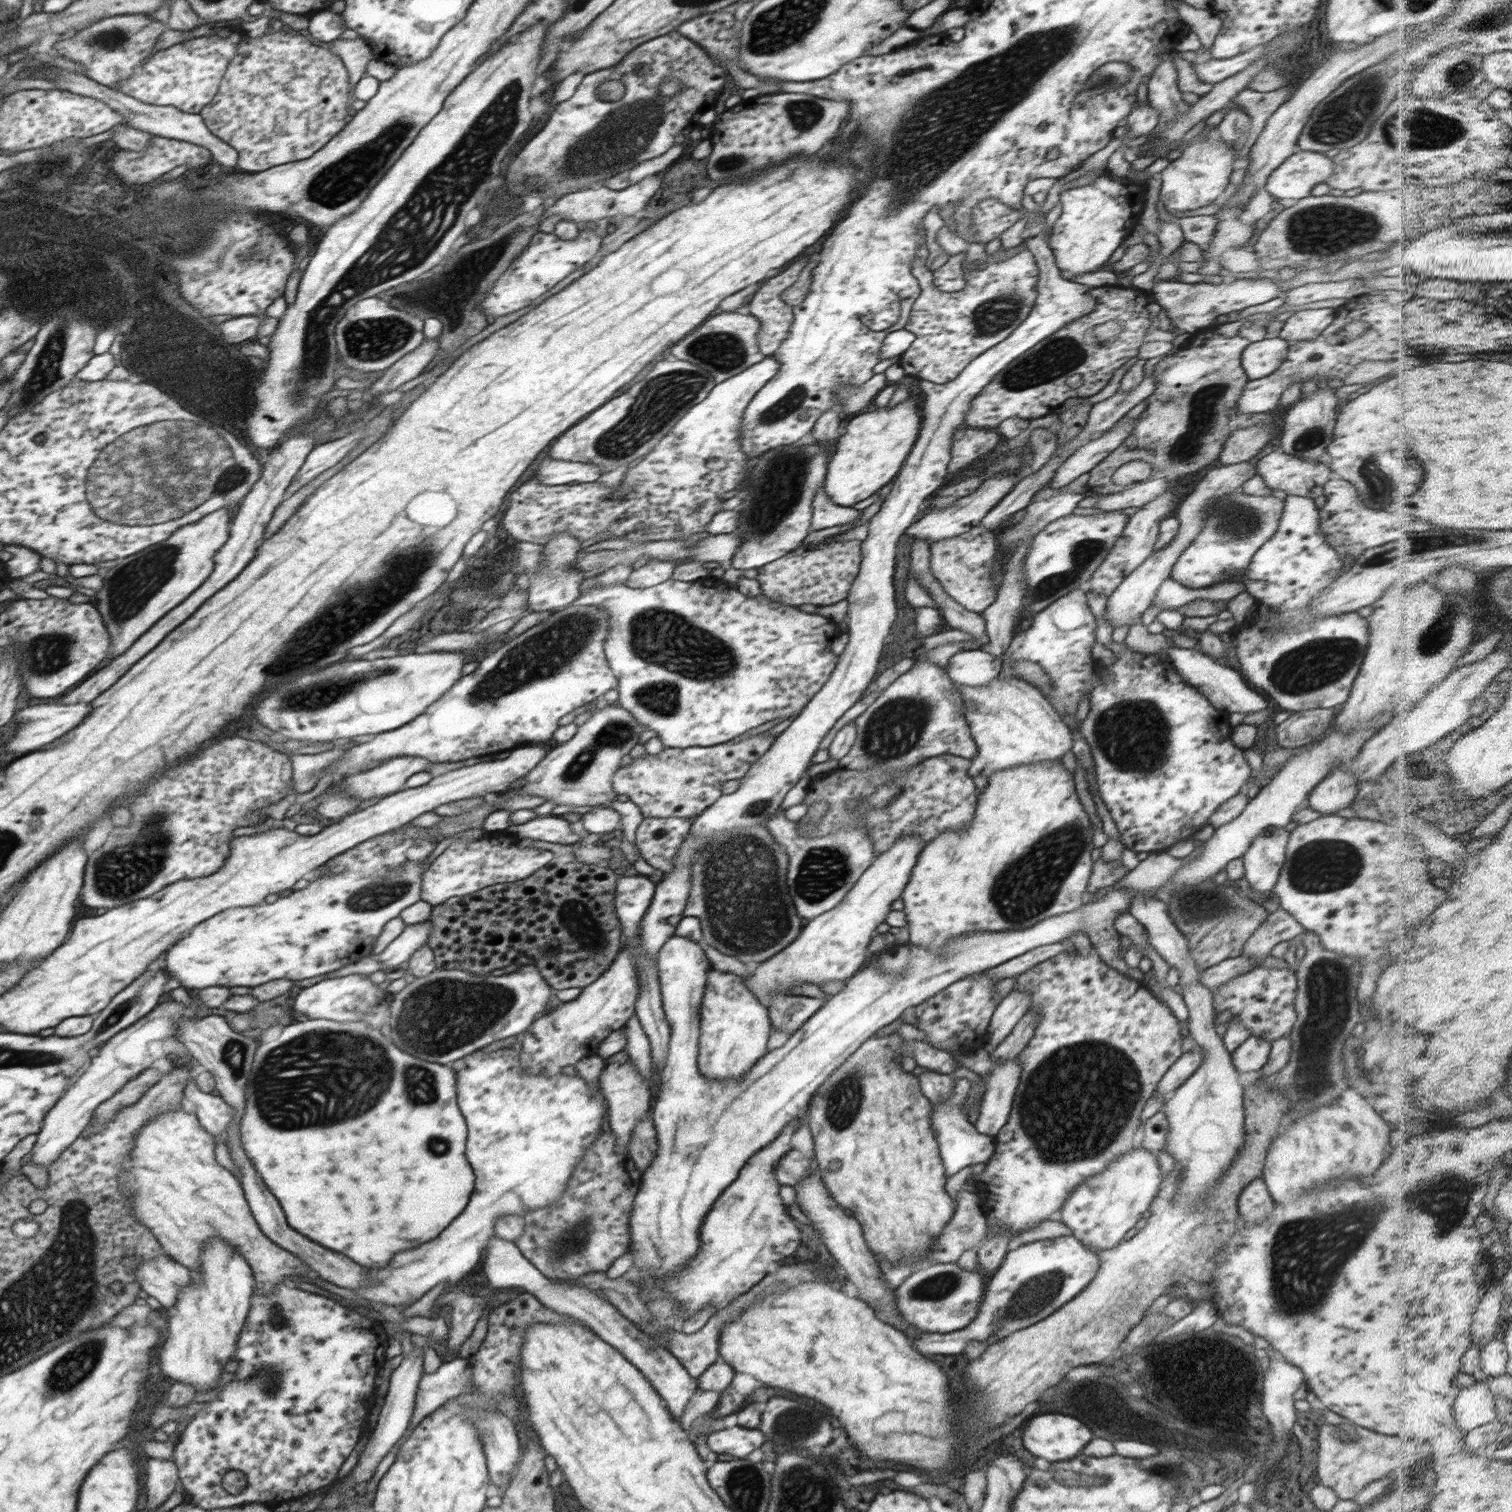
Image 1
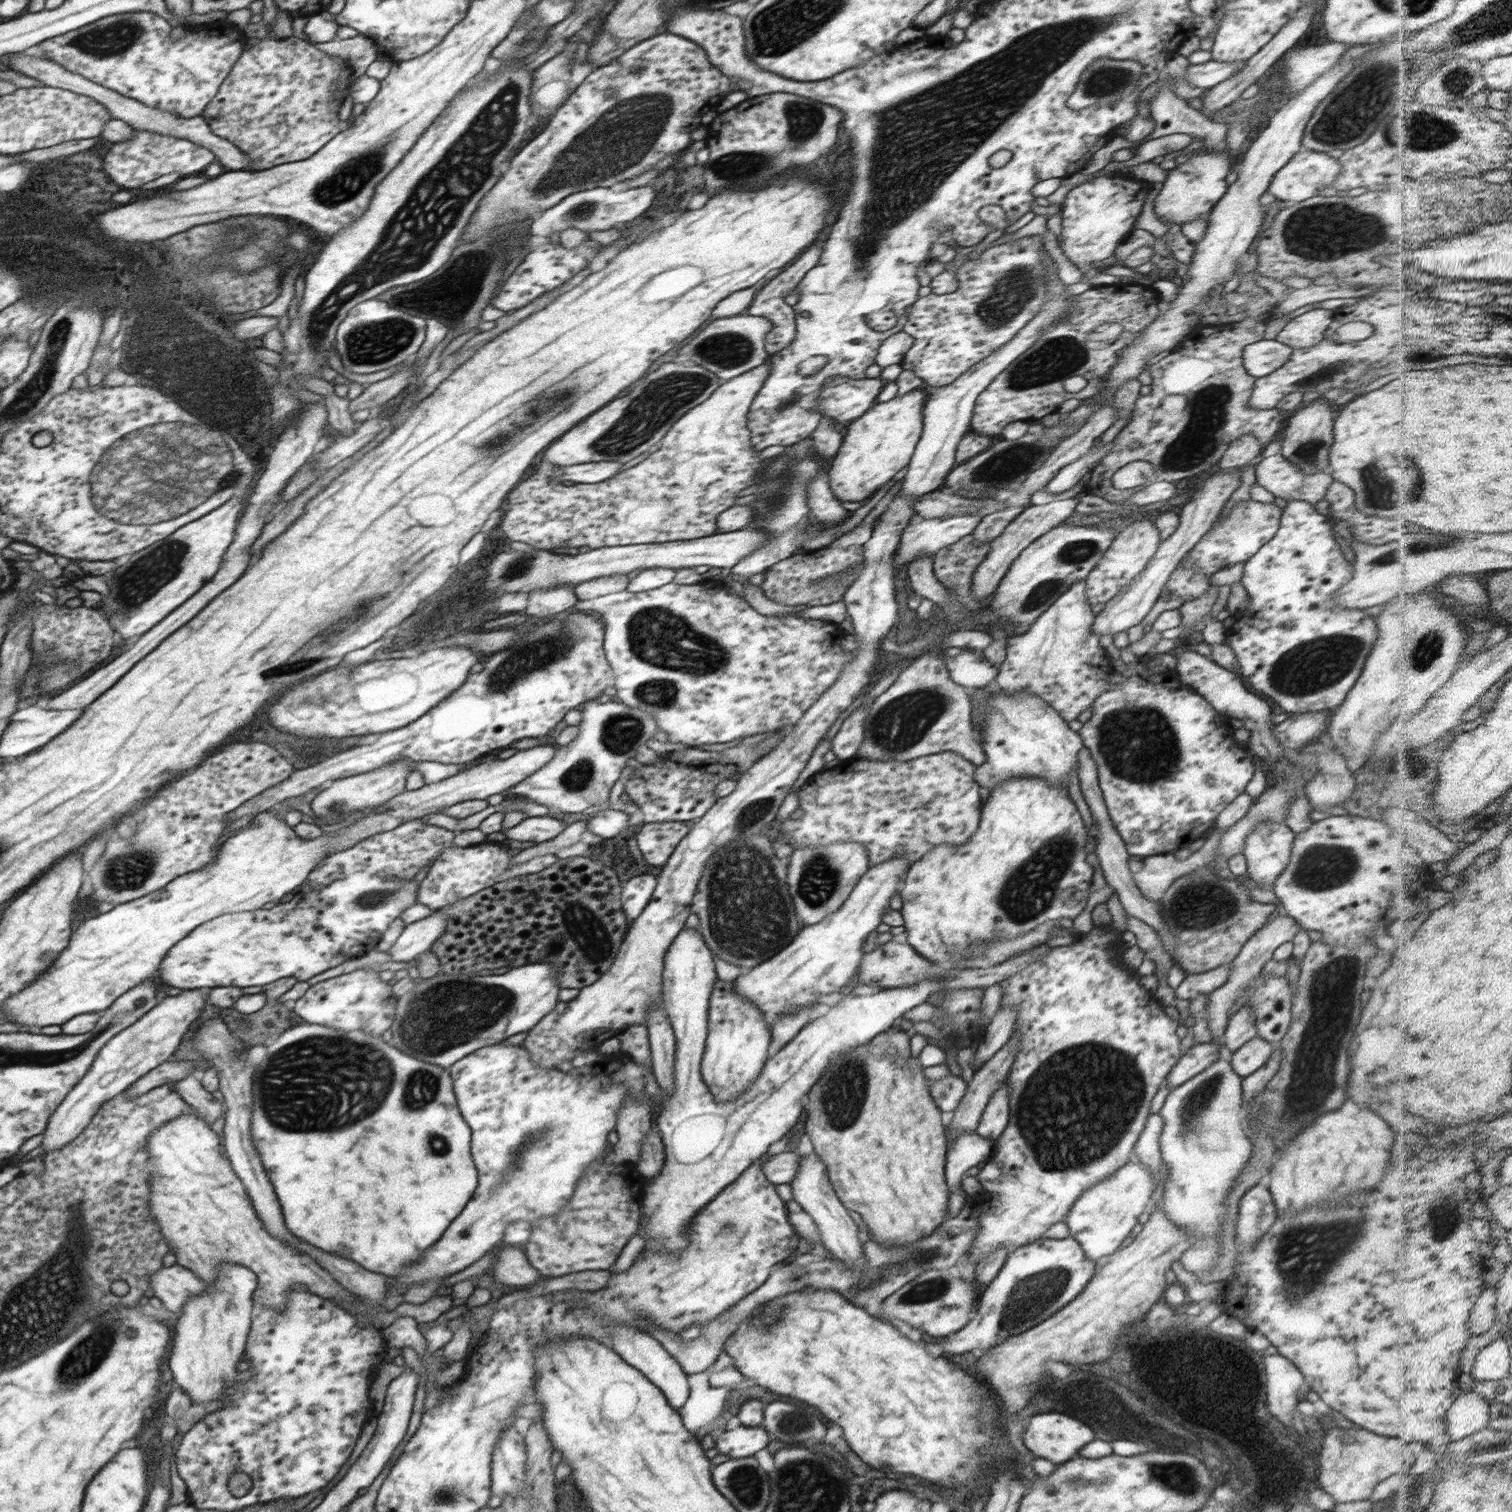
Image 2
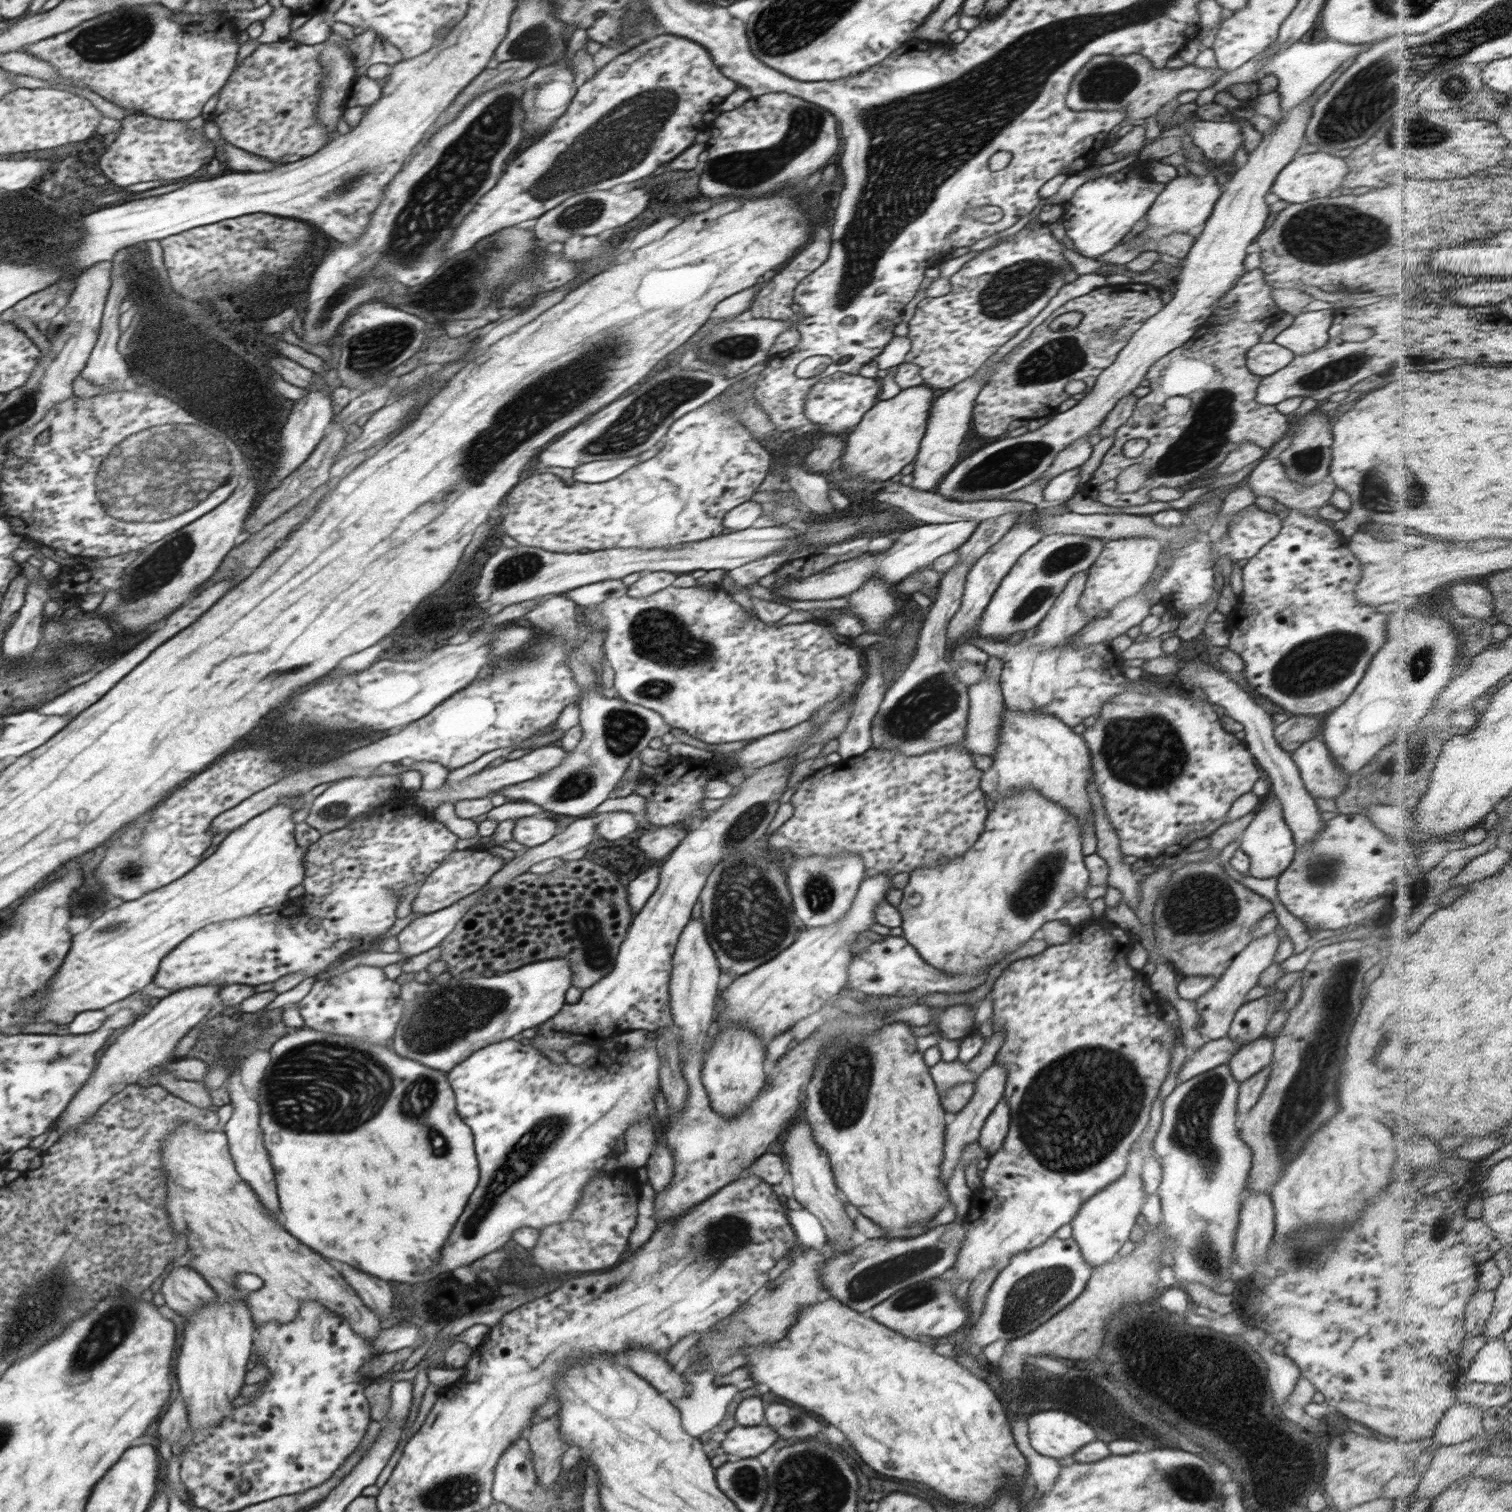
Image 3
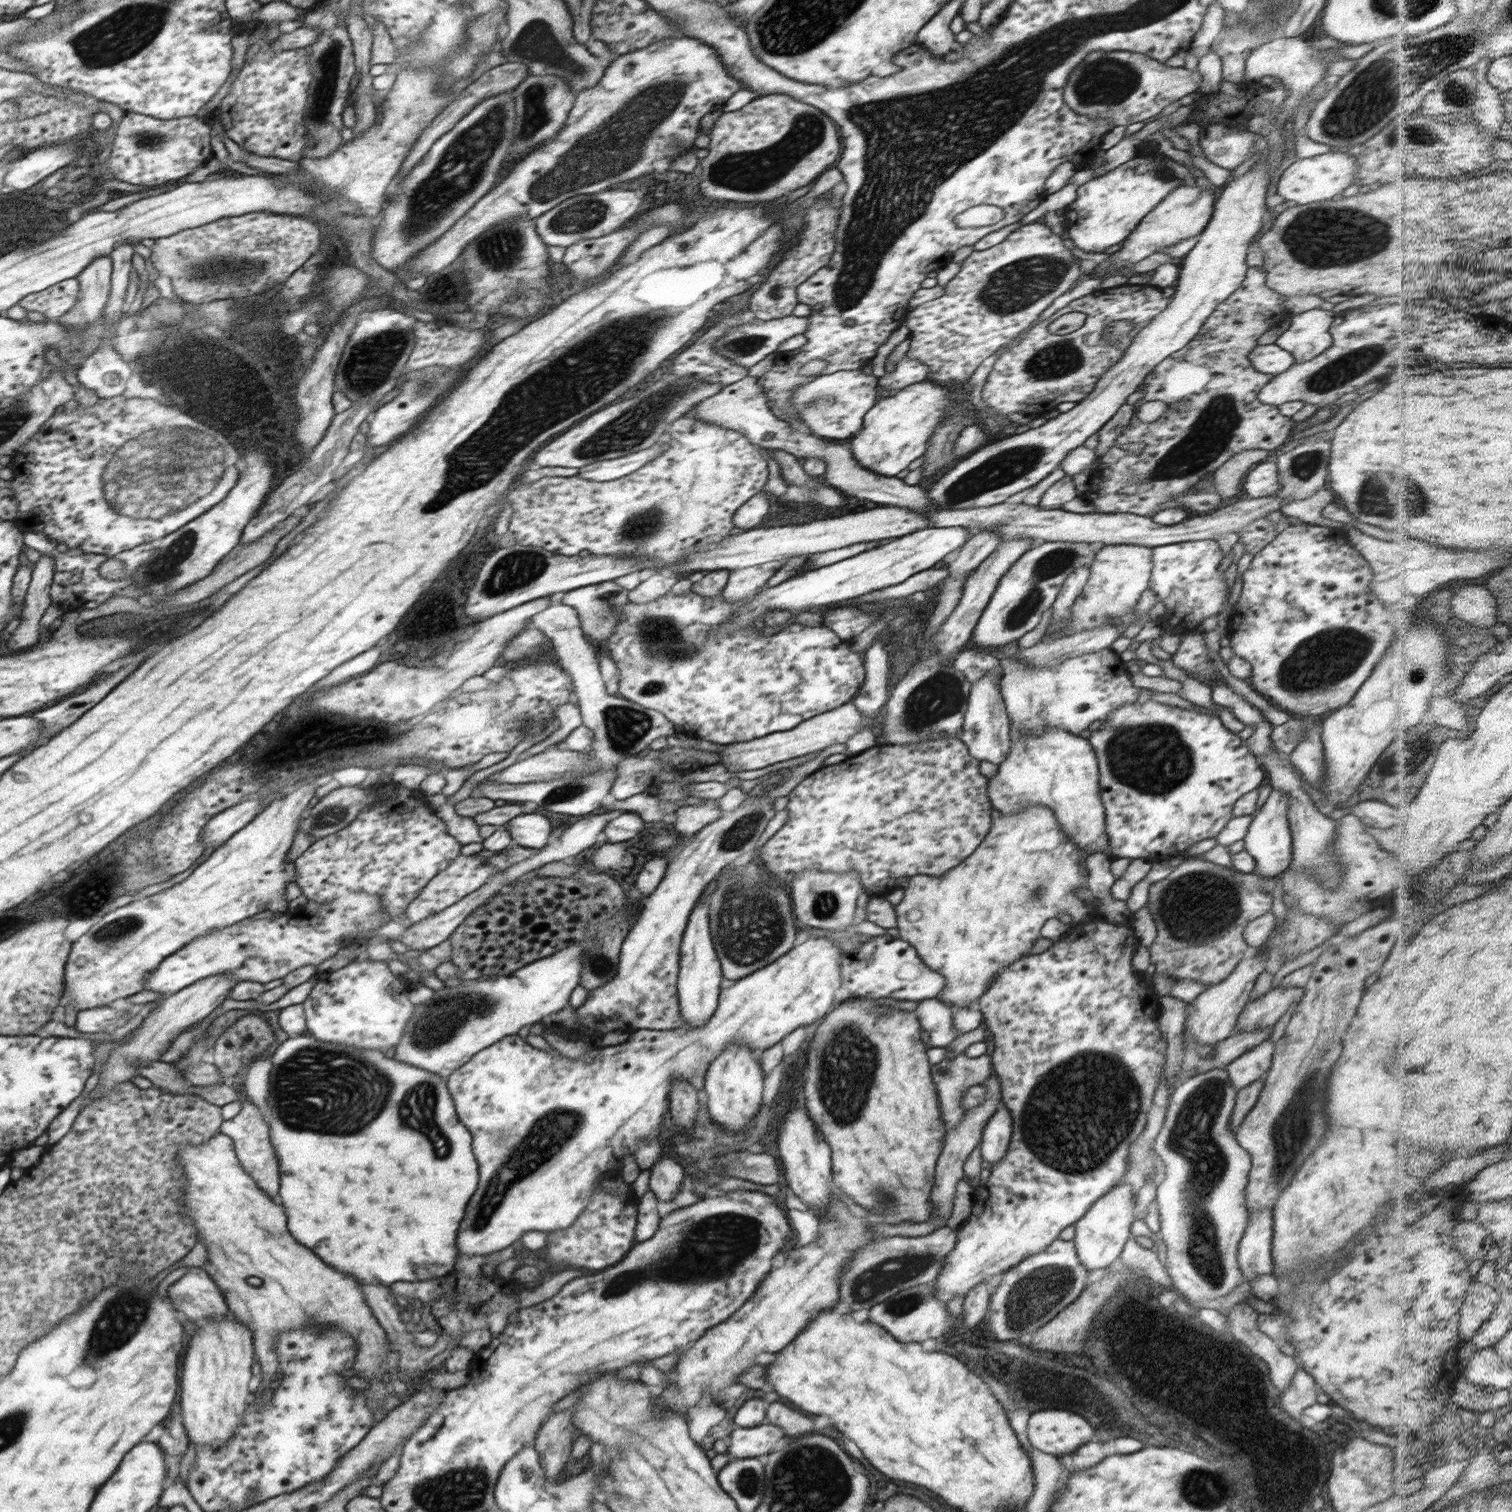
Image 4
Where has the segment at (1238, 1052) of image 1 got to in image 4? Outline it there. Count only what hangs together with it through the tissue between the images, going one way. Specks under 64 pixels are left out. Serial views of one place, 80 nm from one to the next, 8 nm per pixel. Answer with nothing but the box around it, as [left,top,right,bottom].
[1224,1040,1275,1091]

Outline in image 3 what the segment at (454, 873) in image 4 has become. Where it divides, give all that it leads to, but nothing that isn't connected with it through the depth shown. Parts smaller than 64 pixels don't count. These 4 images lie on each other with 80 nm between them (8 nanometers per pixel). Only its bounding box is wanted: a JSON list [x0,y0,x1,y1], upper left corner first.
[411,848,506,915]

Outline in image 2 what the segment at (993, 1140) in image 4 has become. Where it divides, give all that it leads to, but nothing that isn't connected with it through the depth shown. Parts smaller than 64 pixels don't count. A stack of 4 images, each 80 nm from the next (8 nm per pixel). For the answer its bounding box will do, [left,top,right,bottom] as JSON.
[976,1076,1009,1140]

